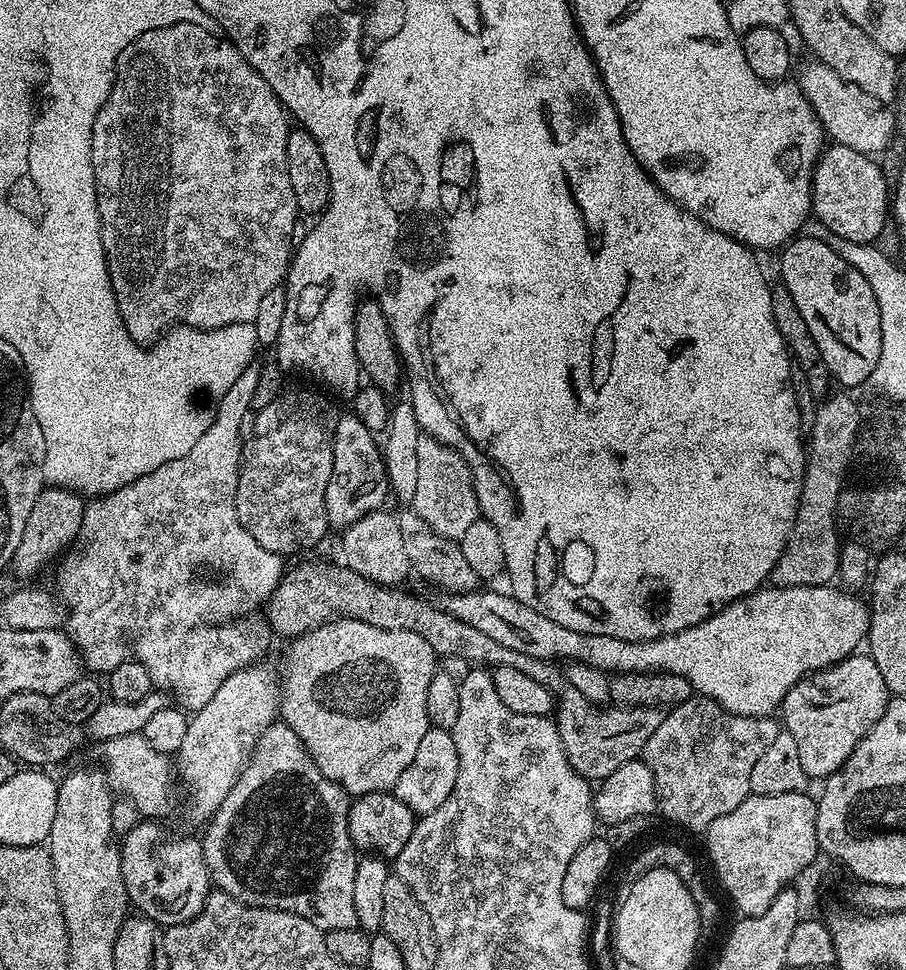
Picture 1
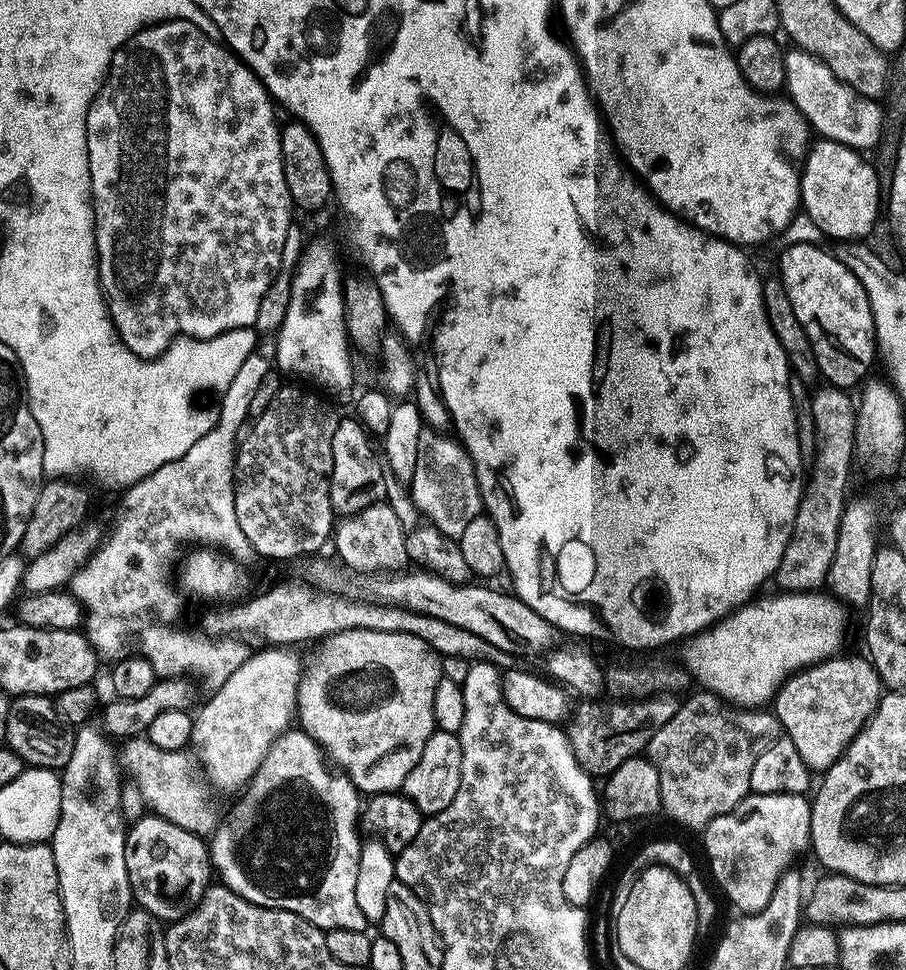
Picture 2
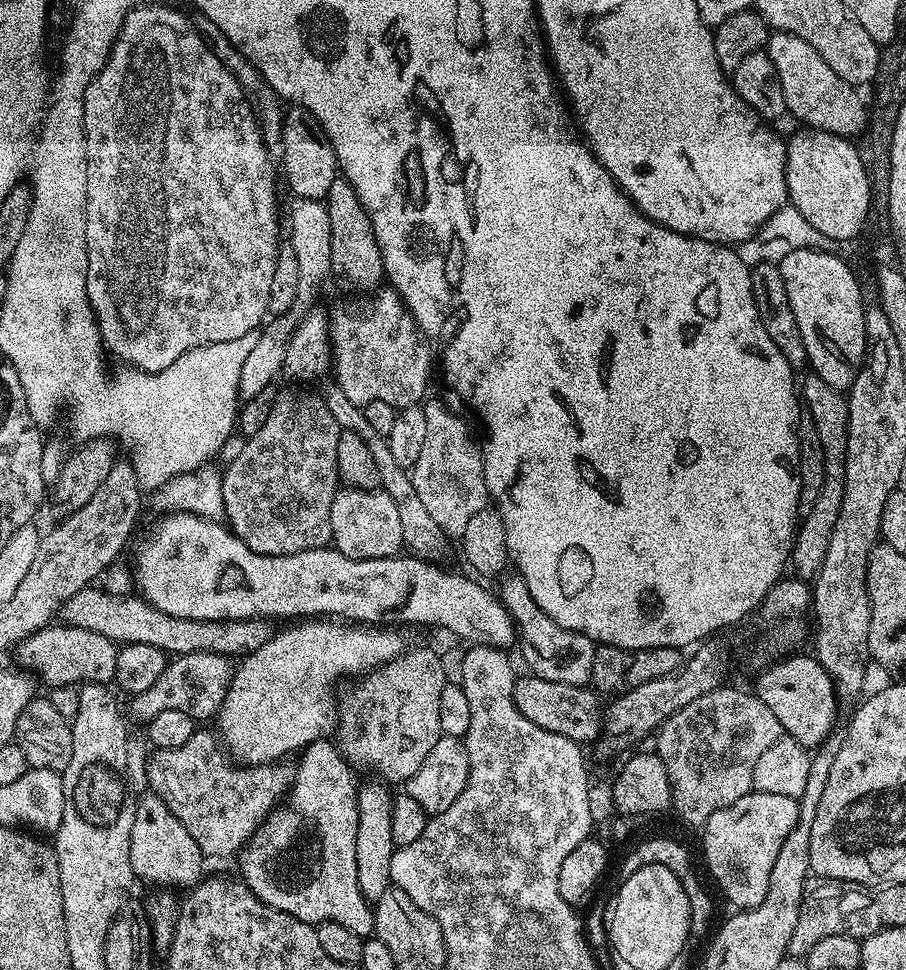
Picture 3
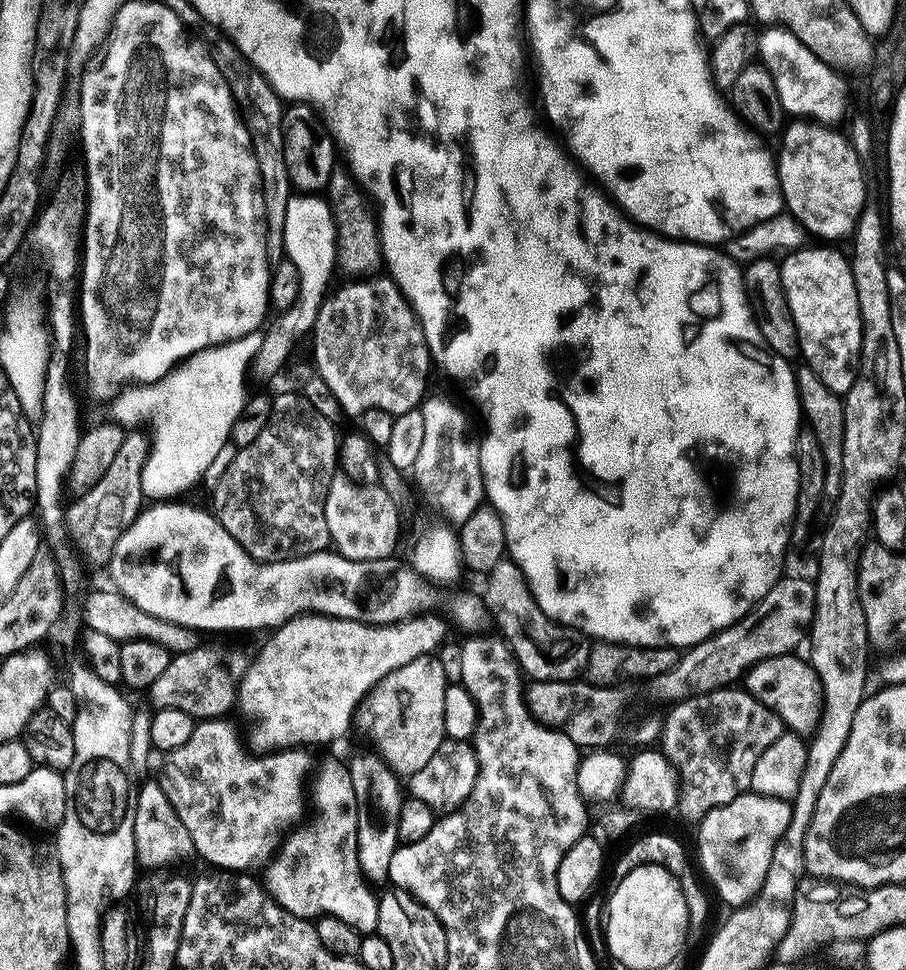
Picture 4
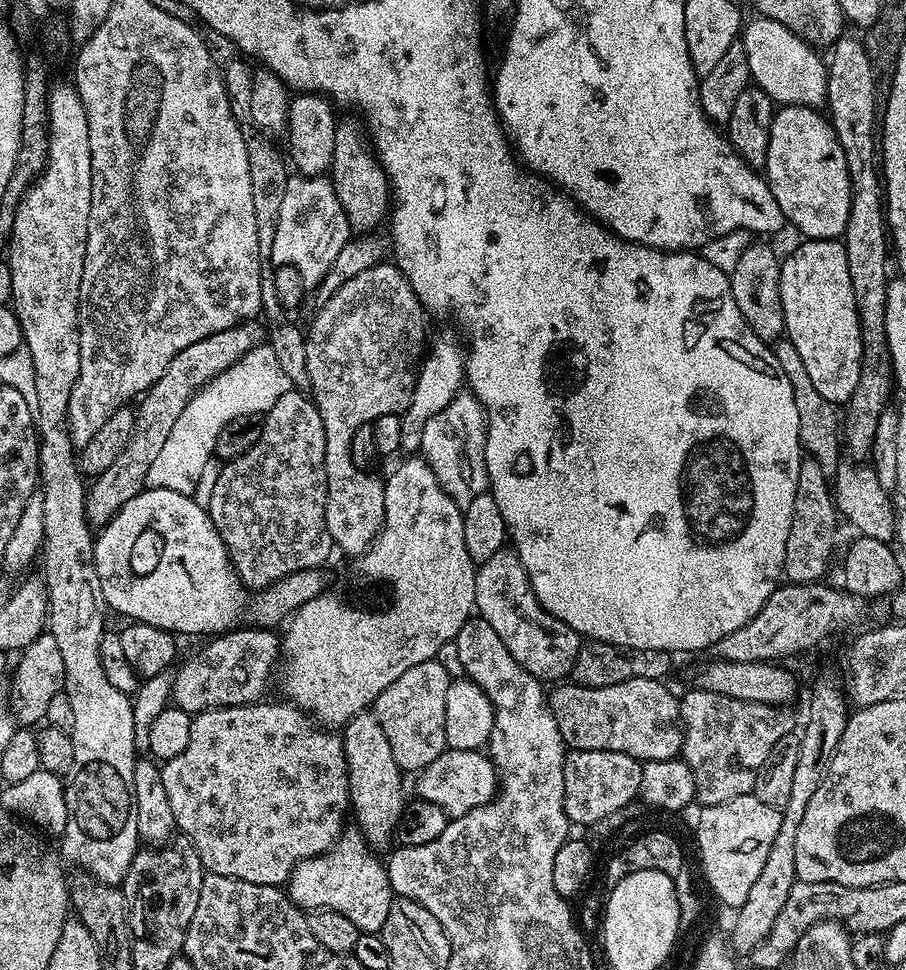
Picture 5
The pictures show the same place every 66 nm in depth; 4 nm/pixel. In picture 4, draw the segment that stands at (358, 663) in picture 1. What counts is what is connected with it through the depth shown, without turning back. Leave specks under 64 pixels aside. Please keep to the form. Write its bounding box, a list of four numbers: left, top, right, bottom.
[354,656,449,778]

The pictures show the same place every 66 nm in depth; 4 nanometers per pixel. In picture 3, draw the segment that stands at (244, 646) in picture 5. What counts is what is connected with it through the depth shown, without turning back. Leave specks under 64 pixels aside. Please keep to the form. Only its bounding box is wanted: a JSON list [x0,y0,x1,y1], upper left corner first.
[131,652,234,722]

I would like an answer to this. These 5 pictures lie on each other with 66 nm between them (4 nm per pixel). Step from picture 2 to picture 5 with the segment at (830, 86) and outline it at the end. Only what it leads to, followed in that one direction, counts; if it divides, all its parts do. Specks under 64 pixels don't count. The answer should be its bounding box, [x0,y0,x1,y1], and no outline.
[742,18,828,109]

